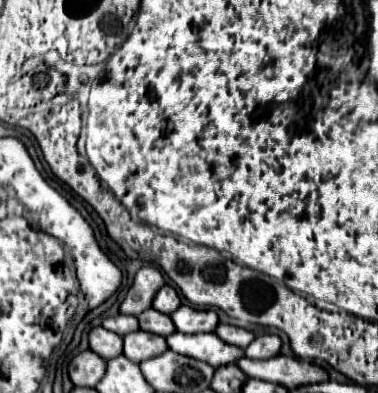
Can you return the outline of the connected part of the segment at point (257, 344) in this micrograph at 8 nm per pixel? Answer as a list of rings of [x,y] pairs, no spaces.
[[[257,336],[247,348],[245,348],[245,356],[253,358],[253,360],[267,360],[279,354],[281,348],[281,340],[279,336]]]

